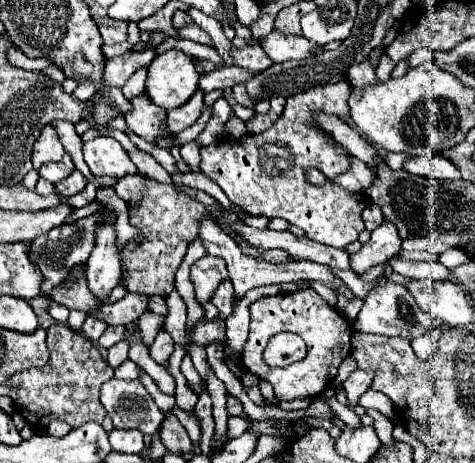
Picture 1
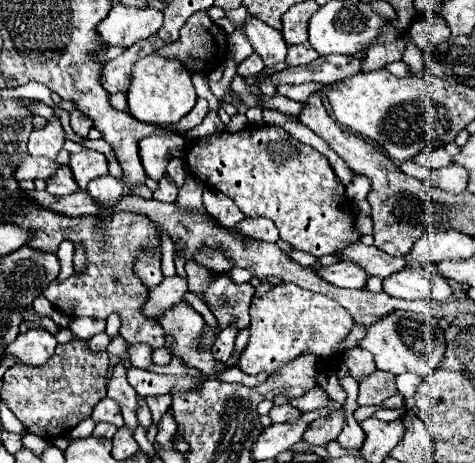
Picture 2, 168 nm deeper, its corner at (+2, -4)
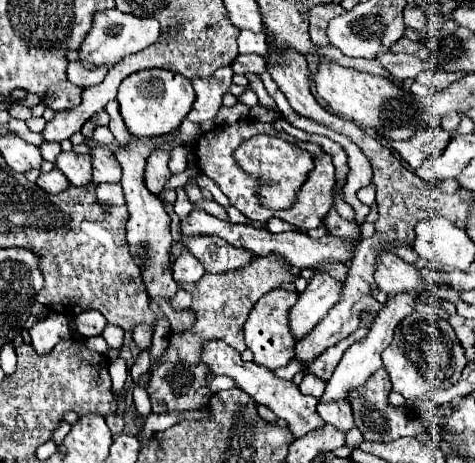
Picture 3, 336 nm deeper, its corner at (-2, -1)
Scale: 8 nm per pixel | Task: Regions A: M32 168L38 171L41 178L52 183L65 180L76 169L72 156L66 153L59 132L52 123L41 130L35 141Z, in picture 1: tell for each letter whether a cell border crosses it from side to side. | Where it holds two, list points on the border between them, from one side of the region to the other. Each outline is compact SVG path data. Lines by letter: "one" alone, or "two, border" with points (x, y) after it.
A: two, border (66, 153), (56, 162), (45, 163), (38, 171)

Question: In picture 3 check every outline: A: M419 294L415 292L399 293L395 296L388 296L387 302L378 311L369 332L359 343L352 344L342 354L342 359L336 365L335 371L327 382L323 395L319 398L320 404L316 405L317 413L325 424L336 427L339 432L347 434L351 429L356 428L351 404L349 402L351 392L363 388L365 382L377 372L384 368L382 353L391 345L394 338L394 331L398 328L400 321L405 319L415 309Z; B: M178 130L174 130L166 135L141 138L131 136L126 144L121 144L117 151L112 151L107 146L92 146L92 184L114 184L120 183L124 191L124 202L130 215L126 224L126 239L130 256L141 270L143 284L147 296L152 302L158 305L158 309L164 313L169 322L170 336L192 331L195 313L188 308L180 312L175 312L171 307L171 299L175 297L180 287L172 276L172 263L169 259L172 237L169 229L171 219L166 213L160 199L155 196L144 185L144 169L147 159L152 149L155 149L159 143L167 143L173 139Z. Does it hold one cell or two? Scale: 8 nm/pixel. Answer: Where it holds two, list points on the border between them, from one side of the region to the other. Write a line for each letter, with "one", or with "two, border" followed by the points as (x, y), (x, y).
A: two, border (348, 402), (332, 401), (320, 403)
B: two, border (114, 151), (114, 157), (121, 168), (120, 182)

